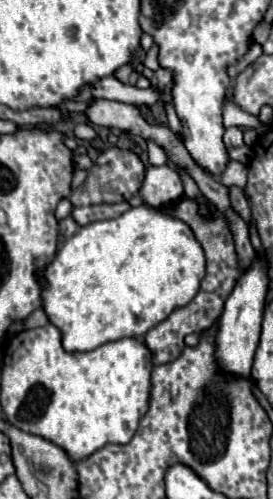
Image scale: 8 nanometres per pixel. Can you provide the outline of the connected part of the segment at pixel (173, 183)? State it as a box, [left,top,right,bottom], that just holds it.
[129,166,183,208]

